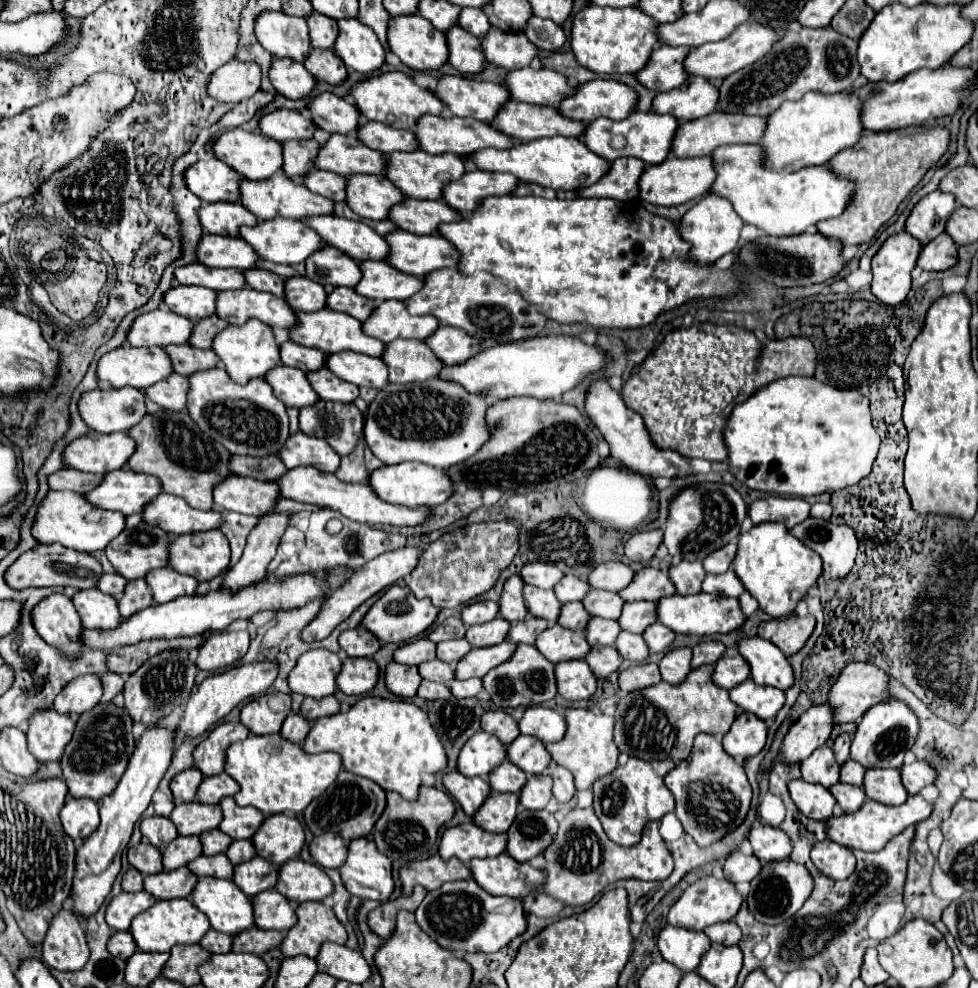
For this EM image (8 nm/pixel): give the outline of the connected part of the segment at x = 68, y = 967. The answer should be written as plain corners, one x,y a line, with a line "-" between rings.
62,909
54,919
42,943
42,957
48,967
58,971
80,971
88,963
88,943
82,923
72,911

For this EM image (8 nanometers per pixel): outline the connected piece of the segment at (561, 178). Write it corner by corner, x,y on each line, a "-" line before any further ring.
548,137
548,139
536,139
530,143
518,143
516,147
508,151
500,149
484,149
476,155
470,155
470,159
478,165
482,171
490,173
512,173
524,183
538,183
542,187
550,189
582,189
594,185
602,175
610,171
610,163
602,159
600,155
592,153
580,139
576,137

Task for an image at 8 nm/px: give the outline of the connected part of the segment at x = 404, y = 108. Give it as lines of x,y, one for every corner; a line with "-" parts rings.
398,71
382,73
378,77
358,83
352,89
352,97
356,99
358,109
364,119
380,121
380,123
396,127
396,129
414,129
422,115
438,115
438,117
448,115
446,105
432,91
418,87
410,75
398,73

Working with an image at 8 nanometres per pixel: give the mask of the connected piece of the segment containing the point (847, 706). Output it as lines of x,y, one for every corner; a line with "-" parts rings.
872,663
846,665
828,693
828,703
836,709
836,723
856,723
872,705
892,699
888,681
886,671

